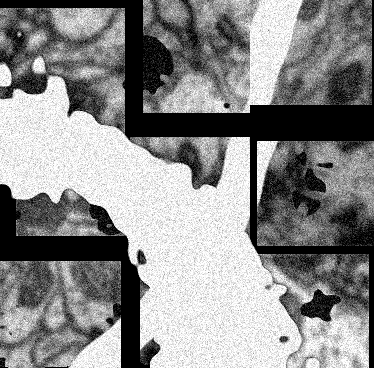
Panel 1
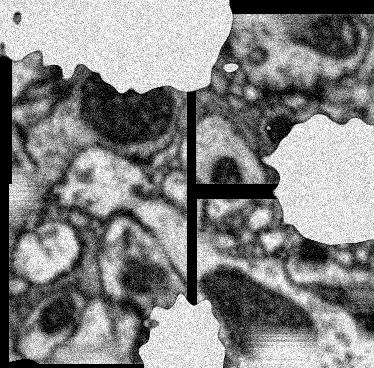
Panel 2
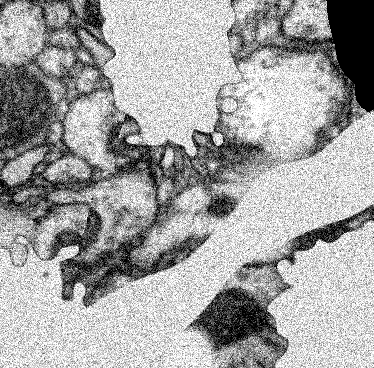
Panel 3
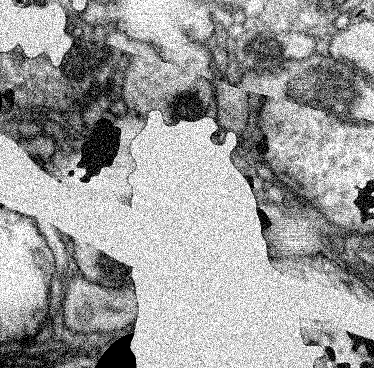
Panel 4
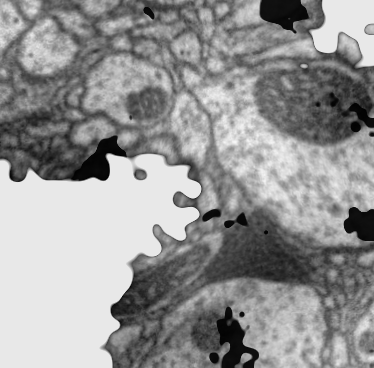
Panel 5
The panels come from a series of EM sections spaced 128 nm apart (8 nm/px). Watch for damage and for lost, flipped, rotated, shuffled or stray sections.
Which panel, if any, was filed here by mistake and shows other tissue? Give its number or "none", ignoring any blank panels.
none

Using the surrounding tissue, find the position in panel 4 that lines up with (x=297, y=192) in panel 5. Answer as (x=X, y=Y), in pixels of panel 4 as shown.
(x=326, y=180)

